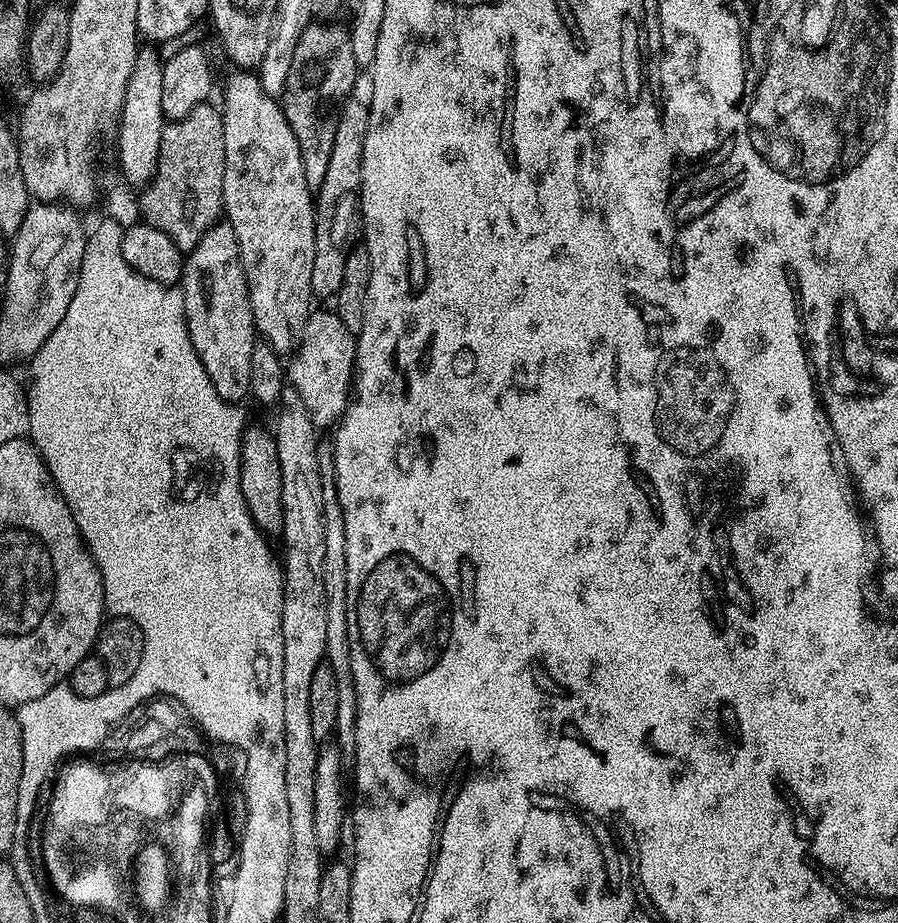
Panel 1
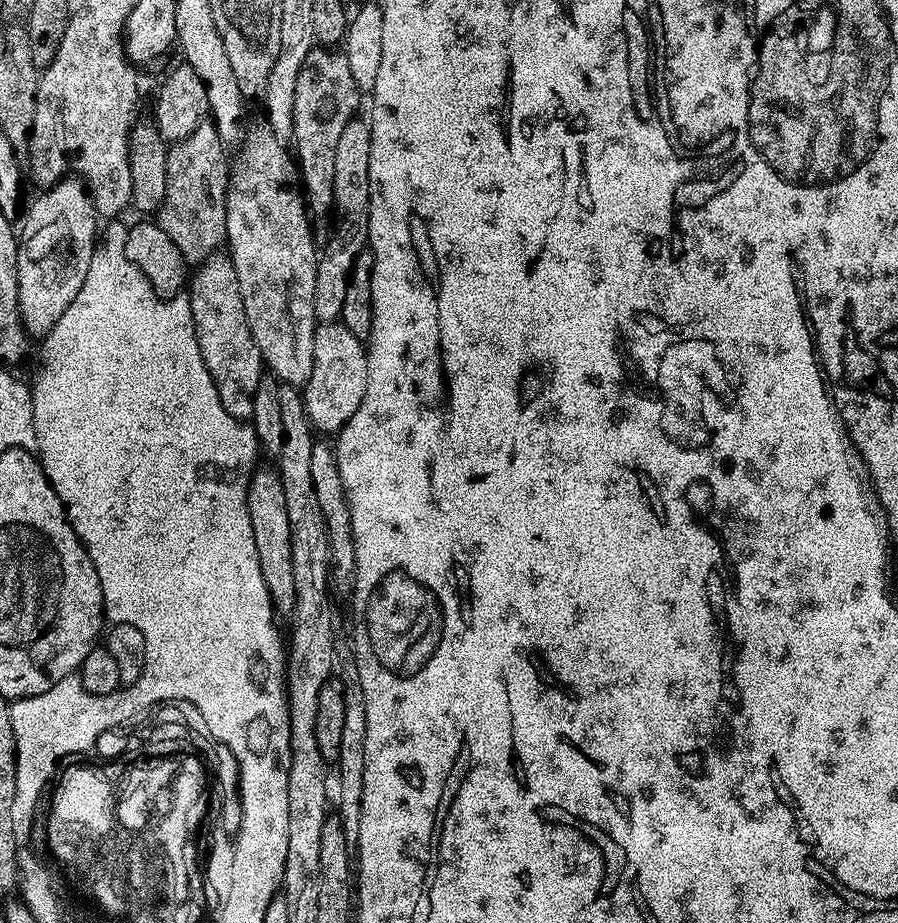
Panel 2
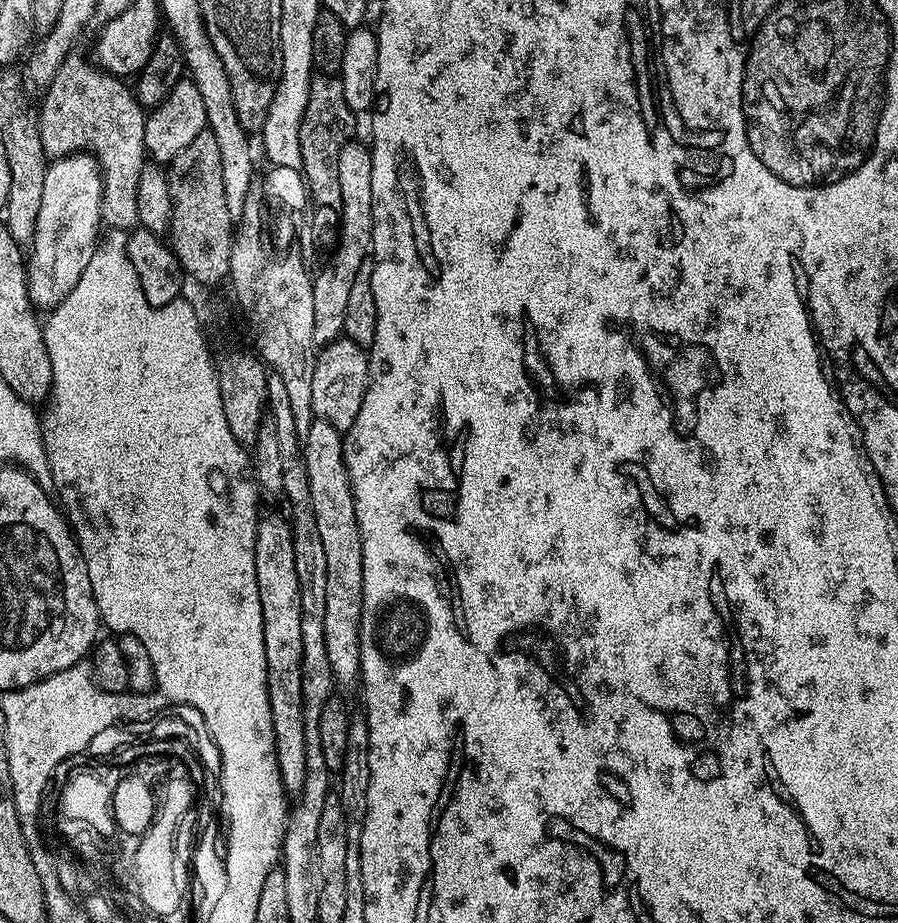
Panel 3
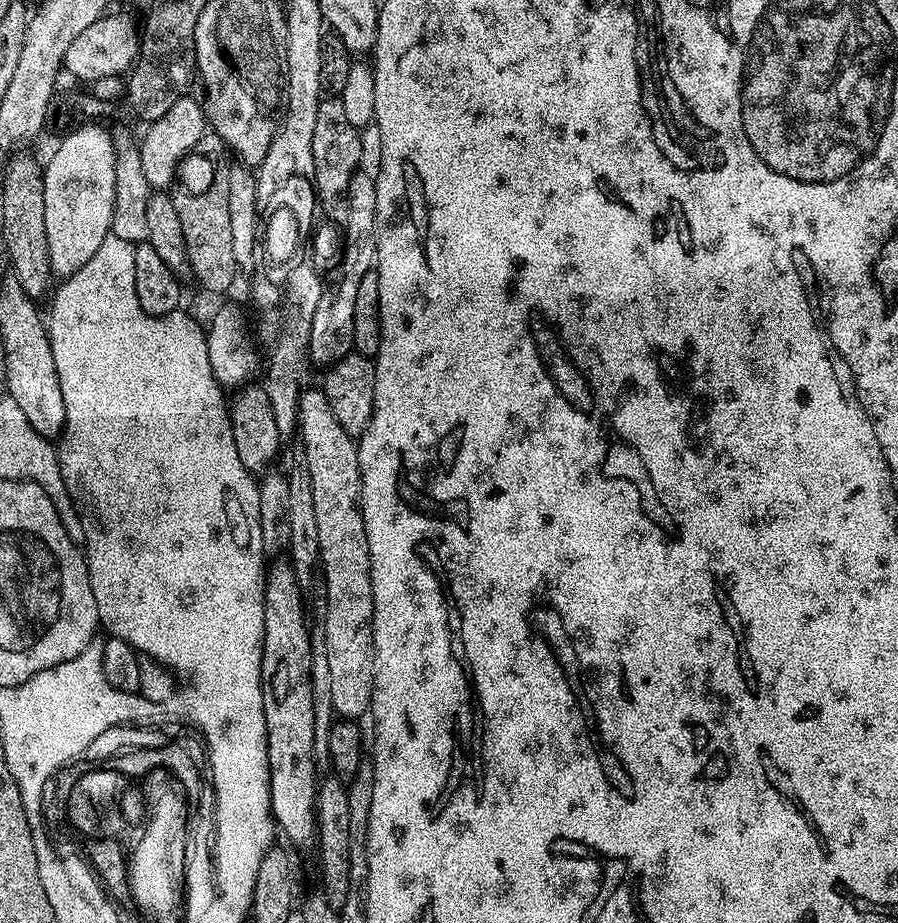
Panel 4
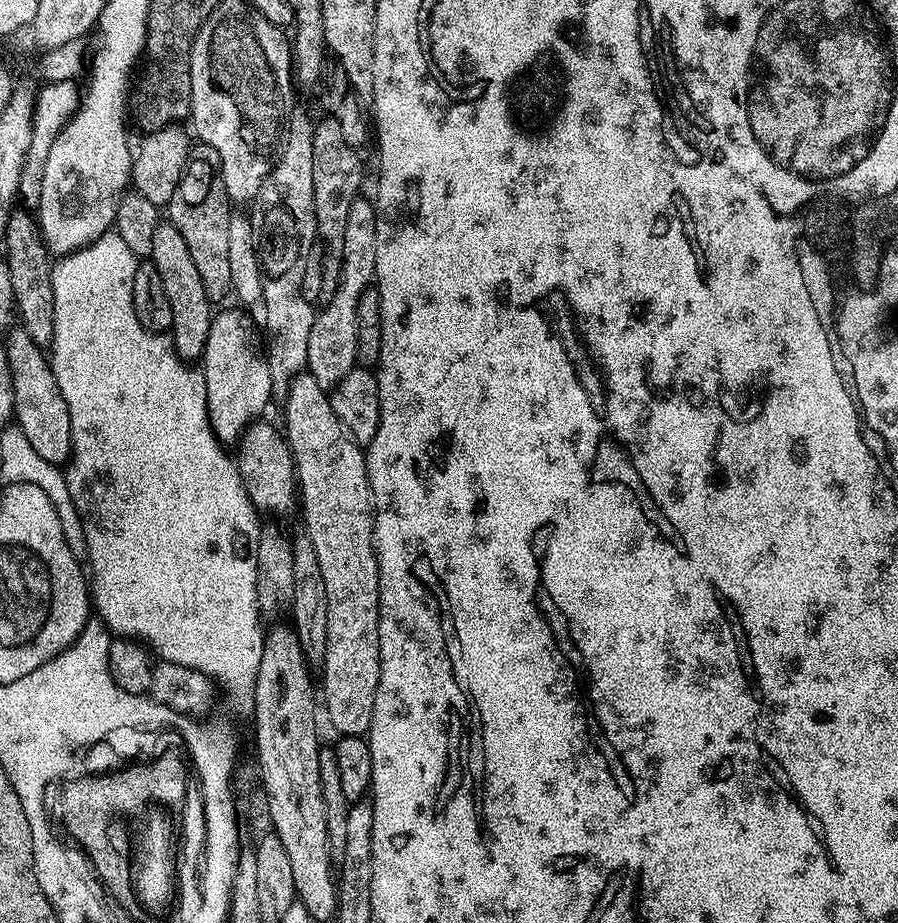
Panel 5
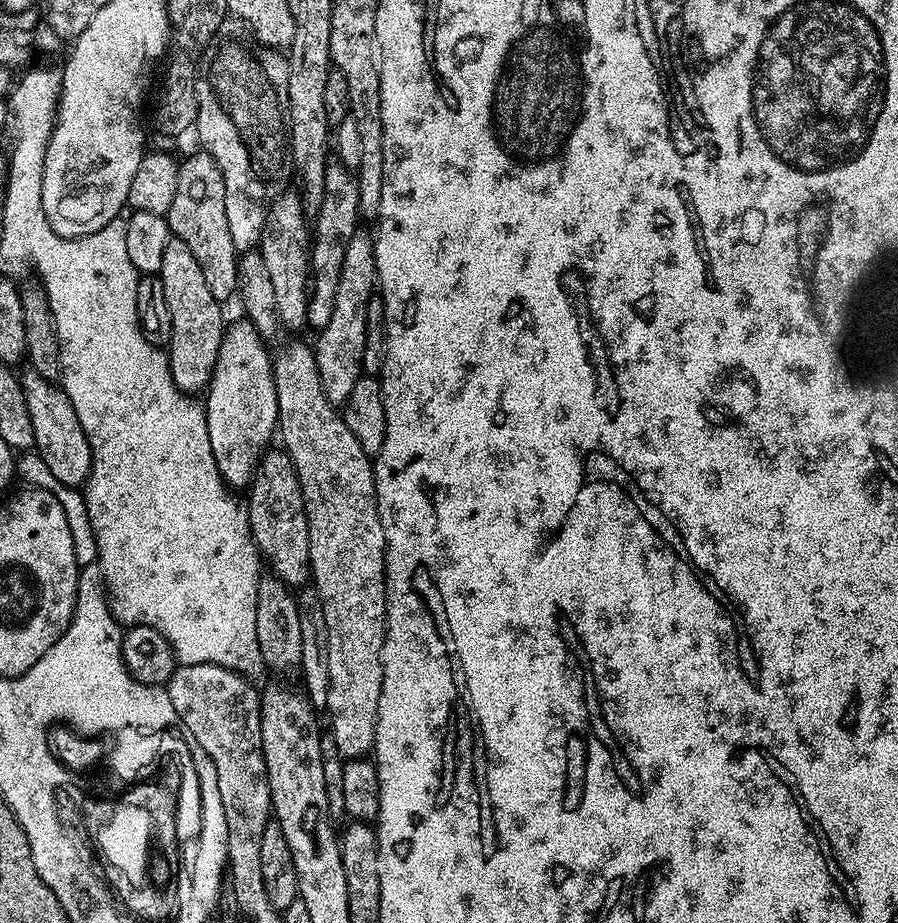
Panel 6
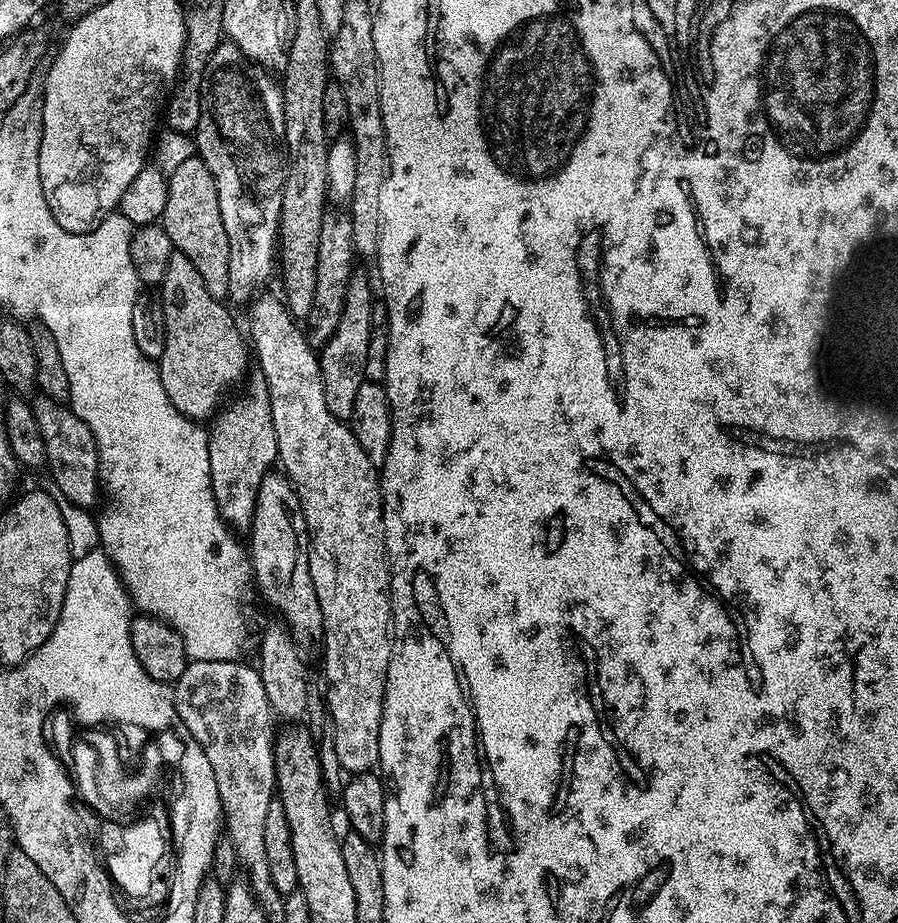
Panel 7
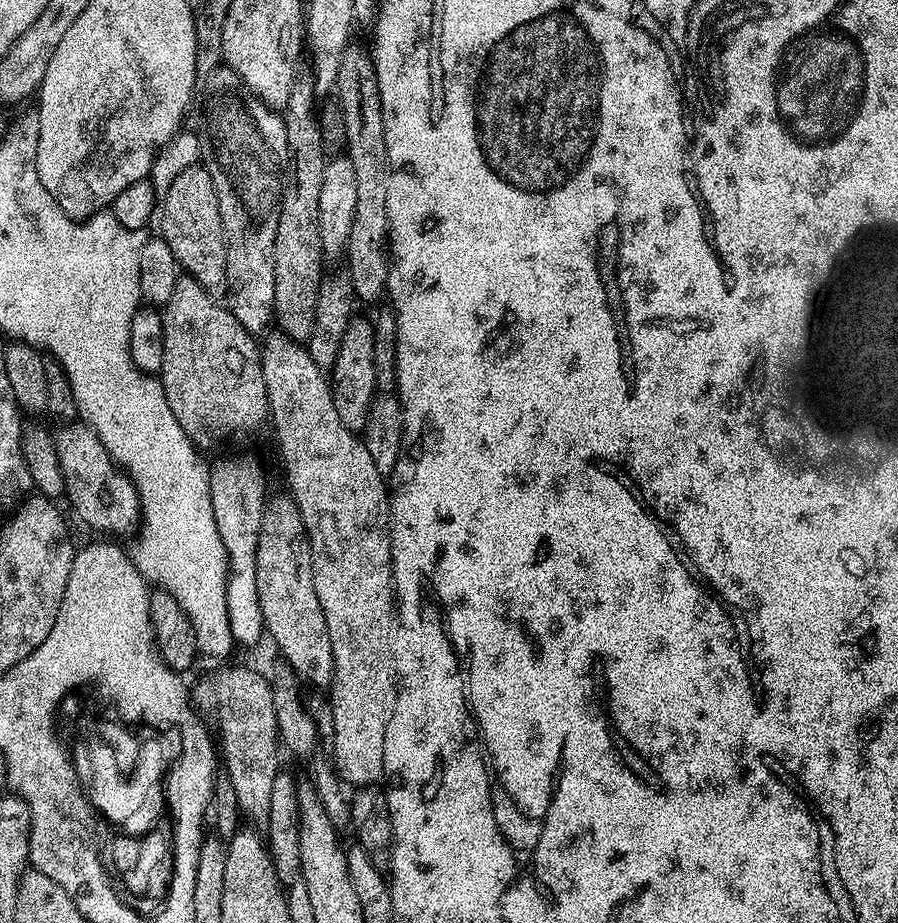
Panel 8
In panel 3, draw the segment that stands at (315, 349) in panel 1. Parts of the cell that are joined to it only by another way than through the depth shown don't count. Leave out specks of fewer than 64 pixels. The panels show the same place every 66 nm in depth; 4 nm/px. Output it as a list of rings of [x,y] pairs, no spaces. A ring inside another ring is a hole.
[[[347,338],[335,340],[333,344],[323,345],[319,349],[314,366],[312,411],[319,419],[330,422],[330,426],[337,428],[341,434],[347,433],[348,428],[354,426],[354,418],[358,418],[358,410],[362,410],[364,391],[368,388],[368,357],[369,353],[365,349]]]

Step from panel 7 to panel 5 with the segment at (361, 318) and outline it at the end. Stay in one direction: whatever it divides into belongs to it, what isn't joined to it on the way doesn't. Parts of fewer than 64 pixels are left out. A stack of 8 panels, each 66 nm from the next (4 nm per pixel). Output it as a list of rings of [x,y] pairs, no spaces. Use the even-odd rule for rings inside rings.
[[[357,198],[354,206],[350,206],[350,215],[346,218],[346,238],[342,249],[344,265],[339,265],[336,289],[327,297],[328,305],[317,311],[314,326],[310,326],[310,342],[306,346],[306,370],[326,390],[331,390],[350,374],[352,368],[357,367],[358,361],[358,298],[362,298],[362,290],[366,290],[372,283],[376,274],[376,247],[378,234],[376,233],[376,206],[371,199]]]

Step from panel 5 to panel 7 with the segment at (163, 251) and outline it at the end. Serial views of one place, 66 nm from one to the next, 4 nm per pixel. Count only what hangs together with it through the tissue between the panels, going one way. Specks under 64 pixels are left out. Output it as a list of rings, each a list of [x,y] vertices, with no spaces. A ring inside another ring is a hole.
[[[173,251],[170,266],[166,266],[166,278],[158,285],[158,292],[160,292],[158,299],[164,305],[164,329],[166,330],[166,346],[158,357],[162,384],[166,386],[166,392],[173,406],[181,414],[197,422],[211,421],[225,403],[224,395],[249,375],[249,341],[245,333],[243,336],[236,329],[236,324],[228,313],[229,305],[224,300],[214,299],[210,290],[206,290],[206,282],[202,282],[202,274],[198,274],[198,266],[194,266],[194,262],[186,254]]]

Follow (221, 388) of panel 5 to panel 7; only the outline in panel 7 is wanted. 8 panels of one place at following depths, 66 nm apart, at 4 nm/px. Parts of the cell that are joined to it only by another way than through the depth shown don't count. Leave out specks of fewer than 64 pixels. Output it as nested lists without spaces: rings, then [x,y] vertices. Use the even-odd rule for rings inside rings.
[[[260,374],[249,375],[243,388],[244,393],[232,405],[229,403],[227,406],[221,407],[218,415],[211,421],[208,432],[212,493],[224,523],[236,530],[251,529],[258,488],[262,486],[262,478],[273,471],[278,460],[278,438],[274,434],[272,415],[270,414],[270,394],[264,377]]]

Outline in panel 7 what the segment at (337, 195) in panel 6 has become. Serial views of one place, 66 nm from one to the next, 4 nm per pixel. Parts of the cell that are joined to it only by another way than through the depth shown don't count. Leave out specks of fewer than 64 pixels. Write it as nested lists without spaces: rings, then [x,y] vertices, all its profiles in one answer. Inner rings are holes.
[[[346,214],[325,215],[322,222],[322,238],[318,238],[318,270],[314,282],[314,306],[310,306],[310,314],[306,318],[307,338],[312,343],[312,347],[317,350],[323,348],[326,341],[334,334],[334,330],[338,330],[338,322],[342,322],[342,310],[346,306],[346,290],[354,274],[352,260],[356,259],[352,219]]]

